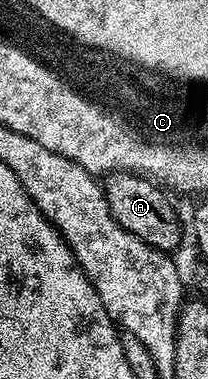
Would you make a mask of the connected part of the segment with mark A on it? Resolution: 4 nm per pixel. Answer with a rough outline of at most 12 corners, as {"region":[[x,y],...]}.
{"region":[[104,175],[111,216],[151,248],[173,252],[181,218],[148,177]]}

